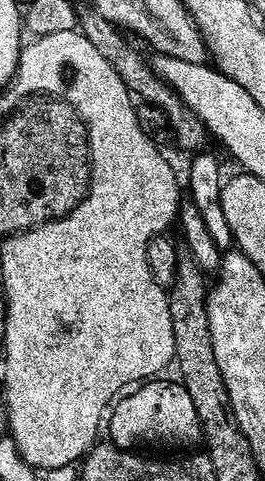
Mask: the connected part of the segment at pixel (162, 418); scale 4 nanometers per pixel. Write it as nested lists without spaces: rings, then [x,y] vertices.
[[[148,381],[114,404],[109,415],[109,431],[111,427],[109,439],[123,451],[138,452],[143,449],[139,447],[191,447],[187,449],[195,449],[198,448],[195,447],[198,443],[200,446],[204,442],[203,426],[197,417],[197,409],[193,405],[193,399],[189,397],[187,388],[179,381],[175,381],[175,383],[159,382],[163,381]]]

